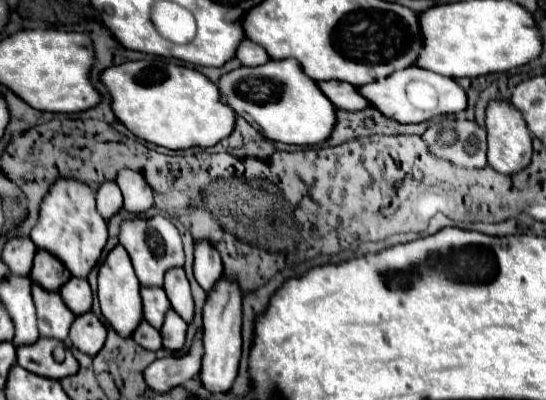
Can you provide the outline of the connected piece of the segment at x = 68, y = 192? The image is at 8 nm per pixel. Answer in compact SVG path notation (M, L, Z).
M58 177L54 181L54 189L50 189L50 193L42 199L38 223L30 231L30 239L36 243L38 249L46 249L56 255L70 269L72 275L88 277L90 269L100 259L108 239L106 221L96 211L94 191L82 181Z

